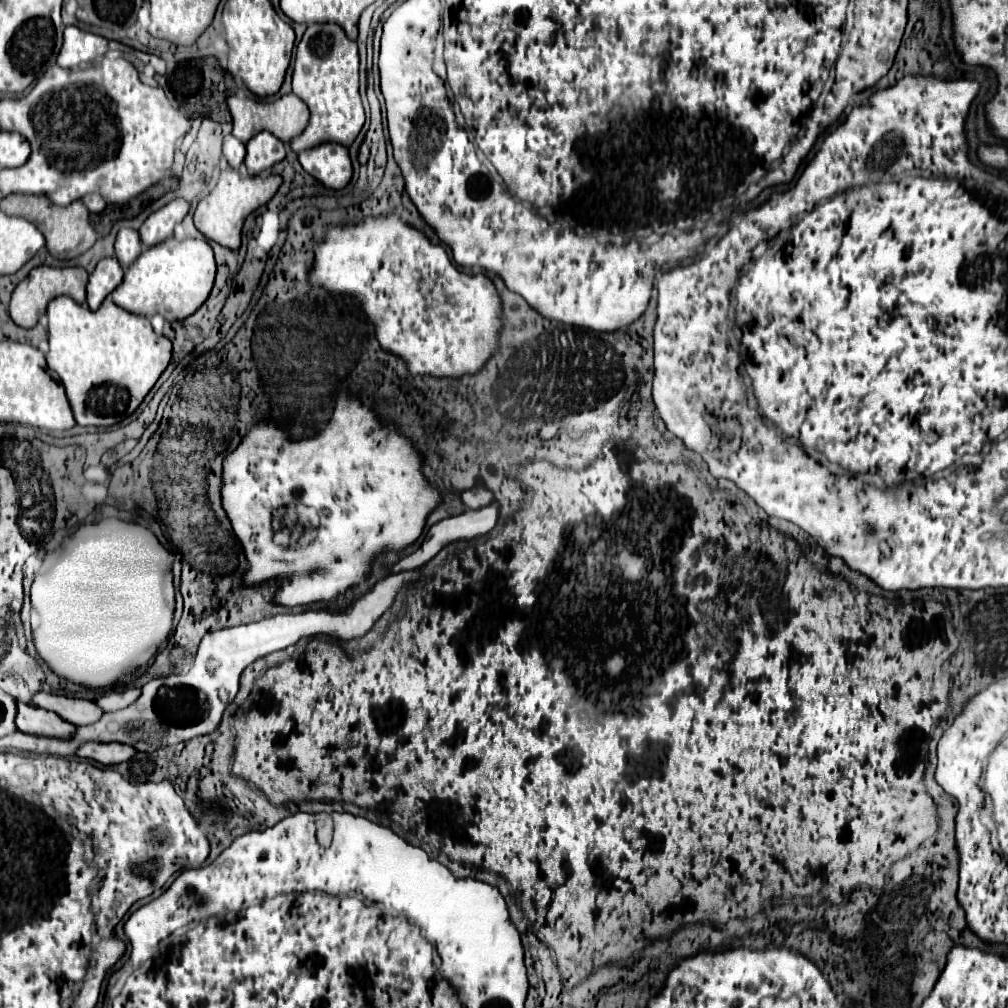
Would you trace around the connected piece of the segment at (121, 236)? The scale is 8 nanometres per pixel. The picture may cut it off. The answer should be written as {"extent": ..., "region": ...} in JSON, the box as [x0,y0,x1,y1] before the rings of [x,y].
{"extent":[115,228,141,270],"region":[[[121,228],[115,240],[115,258],[119,260],[121,268],[127,270],[127,266],[141,254],[141,240],[139,232],[133,228]]]}

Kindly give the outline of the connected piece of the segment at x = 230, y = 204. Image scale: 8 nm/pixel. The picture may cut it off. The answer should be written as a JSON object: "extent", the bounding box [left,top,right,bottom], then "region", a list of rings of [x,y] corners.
{"extent":[193,168,281,250],"region":[[[233,168],[223,170],[217,186],[205,198],[201,198],[201,202],[195,208],[193,220],[195,220],[197,230],[209,240],[215,240],[217,244],[229,250],[237,250],[241,246],[241,228],[243,228],[245,218],[255,208],[269,202],[275,196],[279,186],[281,186],[281,176],[277,174],[269,174],[267,178],[261,178],[261,176],[241,174],[239,170],[233,170]]]}

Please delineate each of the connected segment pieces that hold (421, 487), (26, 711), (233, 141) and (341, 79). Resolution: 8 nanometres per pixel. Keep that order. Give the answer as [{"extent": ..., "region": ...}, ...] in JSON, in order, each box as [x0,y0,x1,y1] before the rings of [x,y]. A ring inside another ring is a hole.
[{"extent":[221,392,439,606],"region":[[[345,392],[339,394],[339,400],[337,400],[337,406],[335,406],[335,412],[333,412],[333,418],[331,418],[327,430],[323,430],[315,438],[309,438],[309,440],[303,440],[303,442],[289,442],[287,434],[281,428],[277,428],[275,424],[271,424],[271,422],[253,424],[251,432],[241,440],[237,450],[225,458],[223,490],[221,490],[221,494],[223,494],[223,508],[225,508],[229,520],[233,524],[233,530],[235,530],[237,538],[241,540],[241,544],[245,548],[245,556],[247,556],[247,562],[249,562],[249,570],[245,572],[245,582],[259,584],[259,582],[267,582],[267,580],[273,580],[273,578],[283,578],[283,588],[279,588],[279,592],[275,596],[275,602],[283,604],[283,606],[299,606],[299,604],[313,604],[313,602],[323,602],[323,600],[339,598],[349,586],[359,584],[365,578],[365,574],[369,570],[369,564],[371,564],[371,560],[373,560],[373,556],[377,552],[381,552],[385,548],[389,548],[389,550],[403,550],[405,546],[415,542],[421,536],[421,532],[423,532],[427,514],[439,504],[439,494],[423,478],[423,474],[421,474],[421,458],[413,450],[411,442],[407,438],[399,436],[397,430],[393,432],[393,430],[383,428],[373,412],[369,412],[367,408],[361,408],[361,404],[357,400],[353,400],[353,398],[349,398],[349,394],[345,394]],[[291,502],[301,502],[305,506],[317,506],[319,508],[321,524],[319,524],[315,540],[309,546],[303,546],[303,548],[285,548],[285,546],[275,546],[275,542],[273,542],[273,528],[271,528],[273,510],[275,510],[275,506],[285,506],[285,504],[291,504]]]},{"extent":[17,702,75,738],"region":[[[17,702],[17,728],[25,734],[35,736],[51,736],[51,738],[67,738],[73,734],[75,726],[61,720],[57,714]]]},{"extent":[223,134,245,168],"region":[[[233,134],[225,136],[225,140],[223,140],[223,156],[227,158],[227,162],[233,168],[239,168],[243,158],[245,158],[245,144],[241,140],[237,140]]]},{"extent":[289,24,365,152],"region":[[[309,24],[303,40],[297,46],[293,66],[293,94],[297,94],[311,110],[311,118],[305,132],[301,132],[297,140],[289,142],[293,152],[313,148],[321,142],[337,142],[343,146],[351,146],[351,142],[357,138],[359,130],[365,124],[365,112],[359,96],[357,42],[347,38],[341,26]]]}]

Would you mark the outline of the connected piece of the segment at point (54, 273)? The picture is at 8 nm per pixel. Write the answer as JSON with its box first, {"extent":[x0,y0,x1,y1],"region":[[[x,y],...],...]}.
{"extent":[9,266,89,328],"region":[[[37,266],[29,272],[29,276],[25,280],[21,280],[21,284],[17,284],[17,288],[11,294],[11,302],[9,302],[9,314],[13,318],[13,322],[21,328],[33,328],[39,320],[41,314],[45,314],[47,302],[57,298],[57,296],[71,296],[77,304],[85,306],[85,286],[87,286],[87,278],[89,274],[81,268],[81,266],[69,266],[69,268],[53,268],[53,266]]]}

